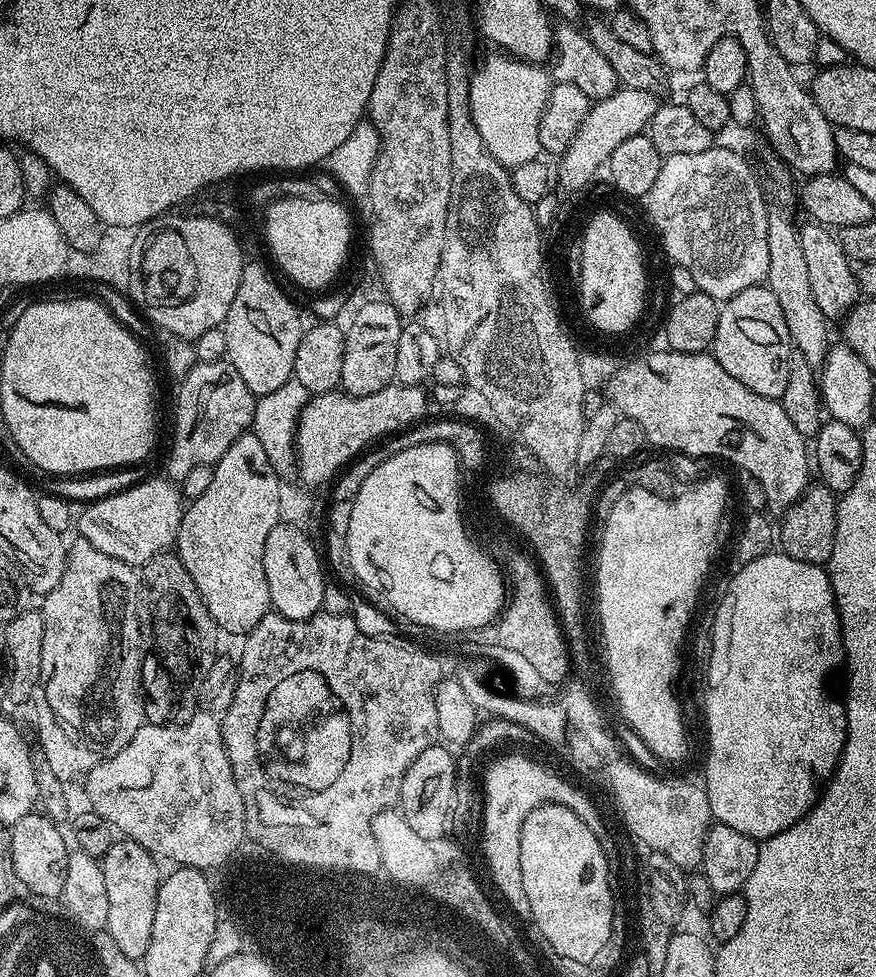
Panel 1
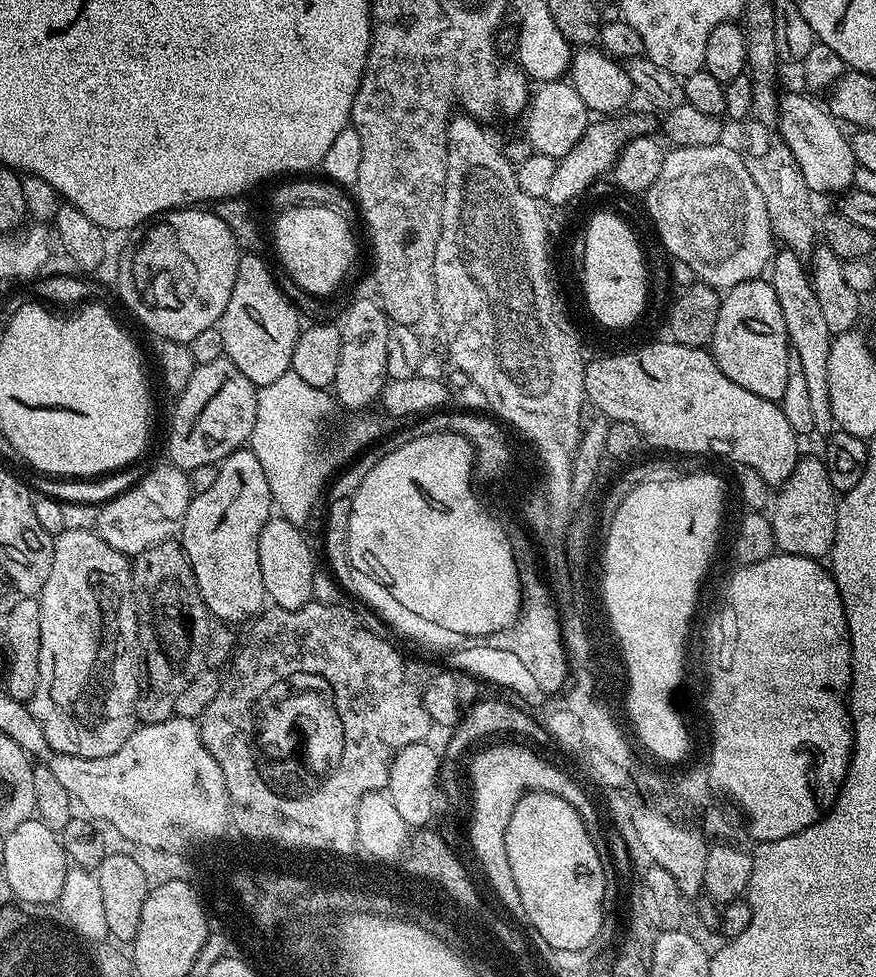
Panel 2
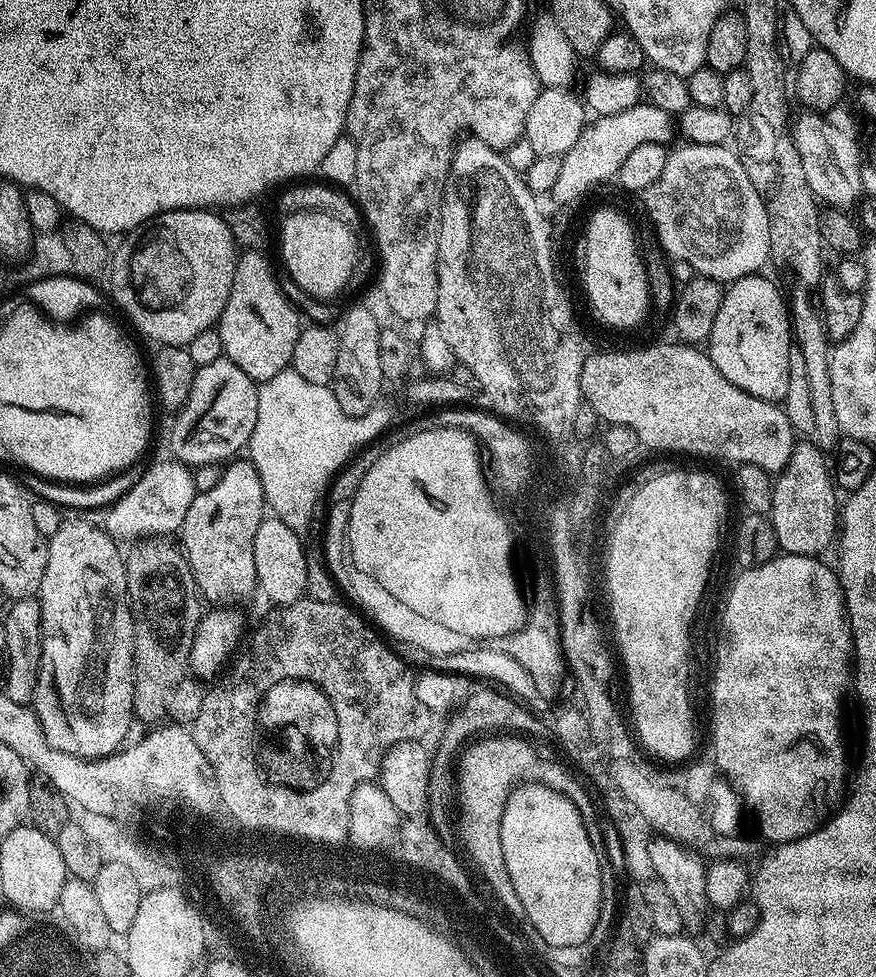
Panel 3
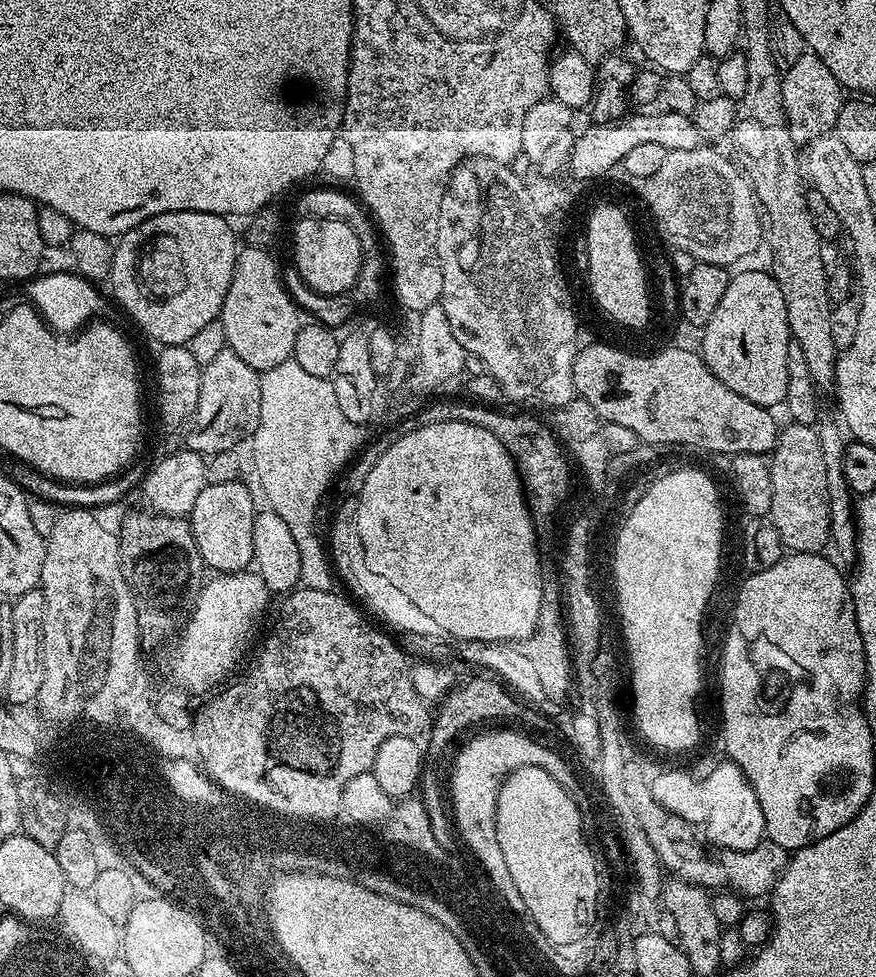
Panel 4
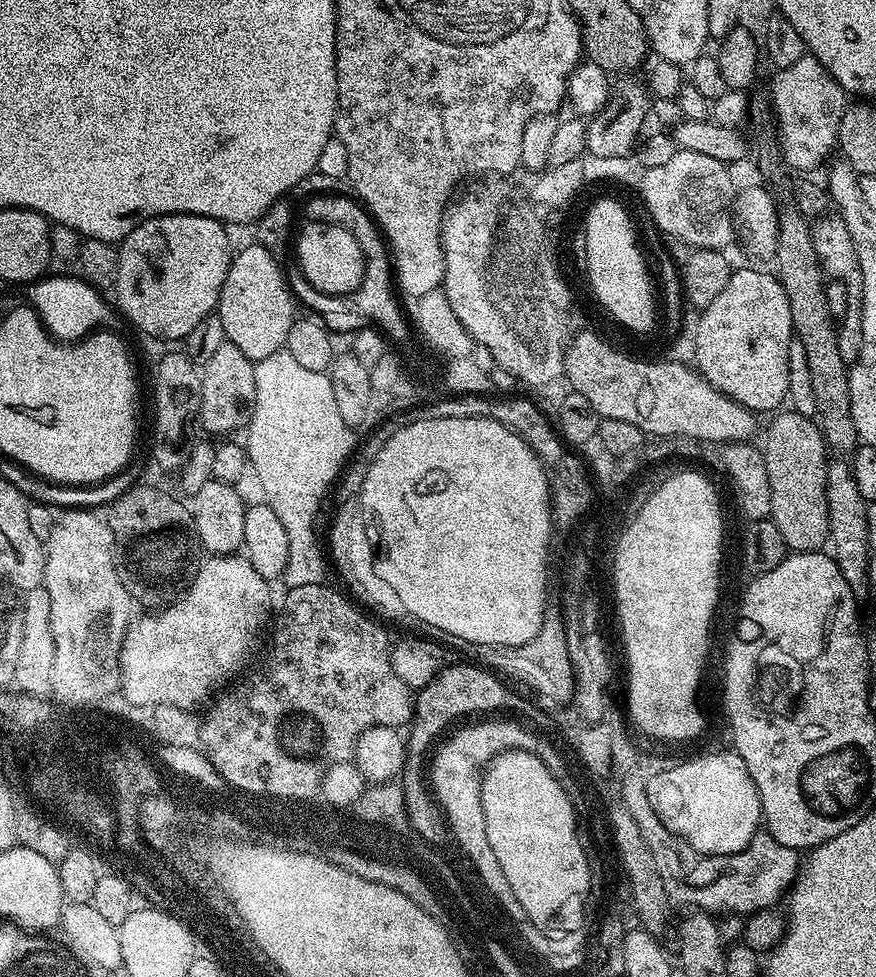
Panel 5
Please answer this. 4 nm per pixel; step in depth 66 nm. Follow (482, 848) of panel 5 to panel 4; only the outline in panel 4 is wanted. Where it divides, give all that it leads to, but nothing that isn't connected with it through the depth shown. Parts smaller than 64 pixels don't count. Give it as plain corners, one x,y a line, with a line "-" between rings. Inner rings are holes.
497,733
495,735
482,736
478,740
471,735
465,739
465,744
461,748
455,749
455,796
456,811
452,813
452,819
460,816
460,828
463,834
468,836
469,844
475,848
475,852
483,860
484,867
491,873
492,880
495,881
496,887
504,893
511,904
519,903
518,886
514,886
514,878
510,878
510,870
506,866
506,858
502,858
502,846
498,846
498,830
496,829
496,803
500,793
499,779
504,773
505,766
535,763
543,764
546,768
551,769
559,780
567,784
572,789
572,794
580,796
584,800
584,794
577,788
576,782
580,778
572,780
577,773
568,776
570,769
560,764
556,756
549,755
549,752
543,748
532,744
530,740
525,740
523,736
513,735
511,733

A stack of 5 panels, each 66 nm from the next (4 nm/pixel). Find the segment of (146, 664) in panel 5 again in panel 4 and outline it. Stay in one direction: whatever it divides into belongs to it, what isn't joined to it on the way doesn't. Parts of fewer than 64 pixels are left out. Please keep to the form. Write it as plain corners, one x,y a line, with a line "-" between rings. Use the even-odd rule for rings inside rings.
255,570
231,574
216,574
213,580
201,587
191,613
178,632
178,649
181,657
176,660
177,676
183,677
189,687
209,689
233,668
240,649
242,630
265,619
270,593
266,582

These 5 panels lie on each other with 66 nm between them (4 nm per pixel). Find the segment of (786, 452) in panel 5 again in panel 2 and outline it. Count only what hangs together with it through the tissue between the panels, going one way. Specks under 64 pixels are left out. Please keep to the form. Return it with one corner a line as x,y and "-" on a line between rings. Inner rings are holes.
819,455
797,459
790,478
786,478
784,484
779,485
777,494
774,496
774,507
770,512
776,547
786,556
805,556
811,560
824,558
832,551
834,534
836,533
836,506
838,493
830,482
830,474
826,470
823,459

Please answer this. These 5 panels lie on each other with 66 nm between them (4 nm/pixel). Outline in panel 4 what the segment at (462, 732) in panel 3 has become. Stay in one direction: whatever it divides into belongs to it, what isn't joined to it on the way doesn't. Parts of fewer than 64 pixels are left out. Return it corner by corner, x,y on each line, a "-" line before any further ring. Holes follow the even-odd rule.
468,680
452,689
443,700
439,701
437,710
434,712
434,719
430,724
428,736
428,748
426,744
427,759
423,761
422,771
419,778
419,795
425,804
426,814
429,815
430,827
434,832
434,837
438,840
438,844
444,849
455,849
456,838
453,835
453,819
445,819
441,815
443,806
440,805
442,790
446,786
446,780
443,771
438,767
437,758
447,753
453,747
452,739
459,734
460,731
471,729
472,724
482,723
488,716
508,715
508,713
516,713
516,715
525,715
529,711
522,703
515,700
513,693
509,691
503,683
492,680

